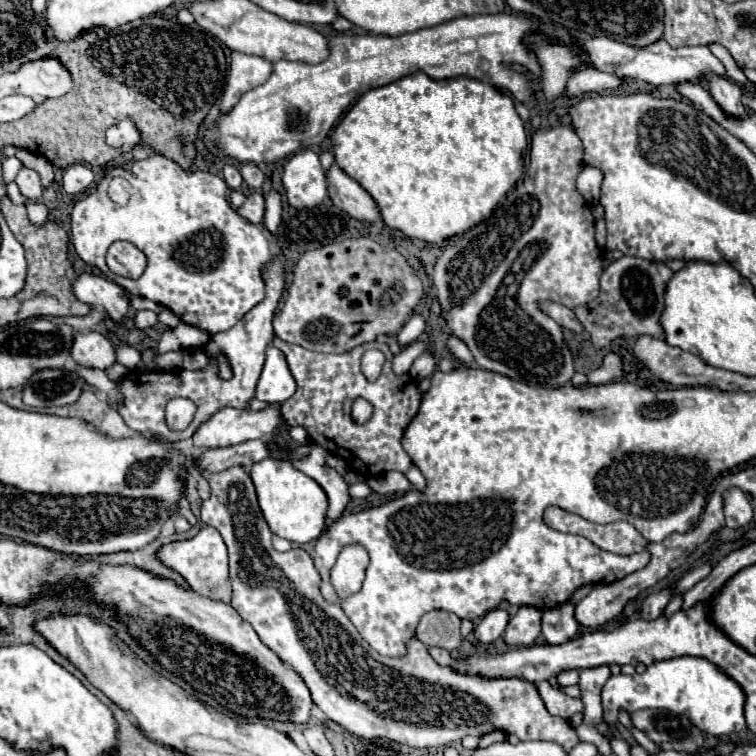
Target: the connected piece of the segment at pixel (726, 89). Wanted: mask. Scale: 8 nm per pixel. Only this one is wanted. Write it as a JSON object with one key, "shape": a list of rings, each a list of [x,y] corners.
{"shape":[[[709,74],[709,76],[707,76],[707,82],[709,82],[711,96],[713,96],[713,100],[719,104],[719,108],[721,108],[729,118],[743,118],[743,114],[747,112],[745,106],[741,104],[743,90],[741,90],[737,84],[733,84],[729,78],[715,76],[715,74]]]}

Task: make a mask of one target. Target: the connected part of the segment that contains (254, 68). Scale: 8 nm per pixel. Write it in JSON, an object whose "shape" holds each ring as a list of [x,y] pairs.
{"shape":[[[233,52],[231,70],[220,99],[220,114],[229,112],[247,90],[263,84],[271,76],[271,70],[273,70],[273,64],[267,62],[265,58]]]}

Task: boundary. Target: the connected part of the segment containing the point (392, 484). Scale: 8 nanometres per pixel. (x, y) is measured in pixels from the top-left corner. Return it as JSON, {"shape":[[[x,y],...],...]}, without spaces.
{"shape":[[[395,470],[391,474],[385,474],[385,476],[379,476],[379,478],[369,478],[365,482],[377,494],[395,494],[395,492],[403,494],[403,492],[407,492],[411,488],[411,484],[405,478],[405,474],[395,472]]]}

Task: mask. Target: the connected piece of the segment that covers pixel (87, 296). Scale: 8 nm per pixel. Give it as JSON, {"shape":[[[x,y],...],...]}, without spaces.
{"shape":[[[81,272],[73,280],[71,290],[77,300],[91,306],[103,306],[107,314],[113,318],[113,322],[123,322],[129,308],[129,298],[125,290],[115,282],[91,272]]]}

